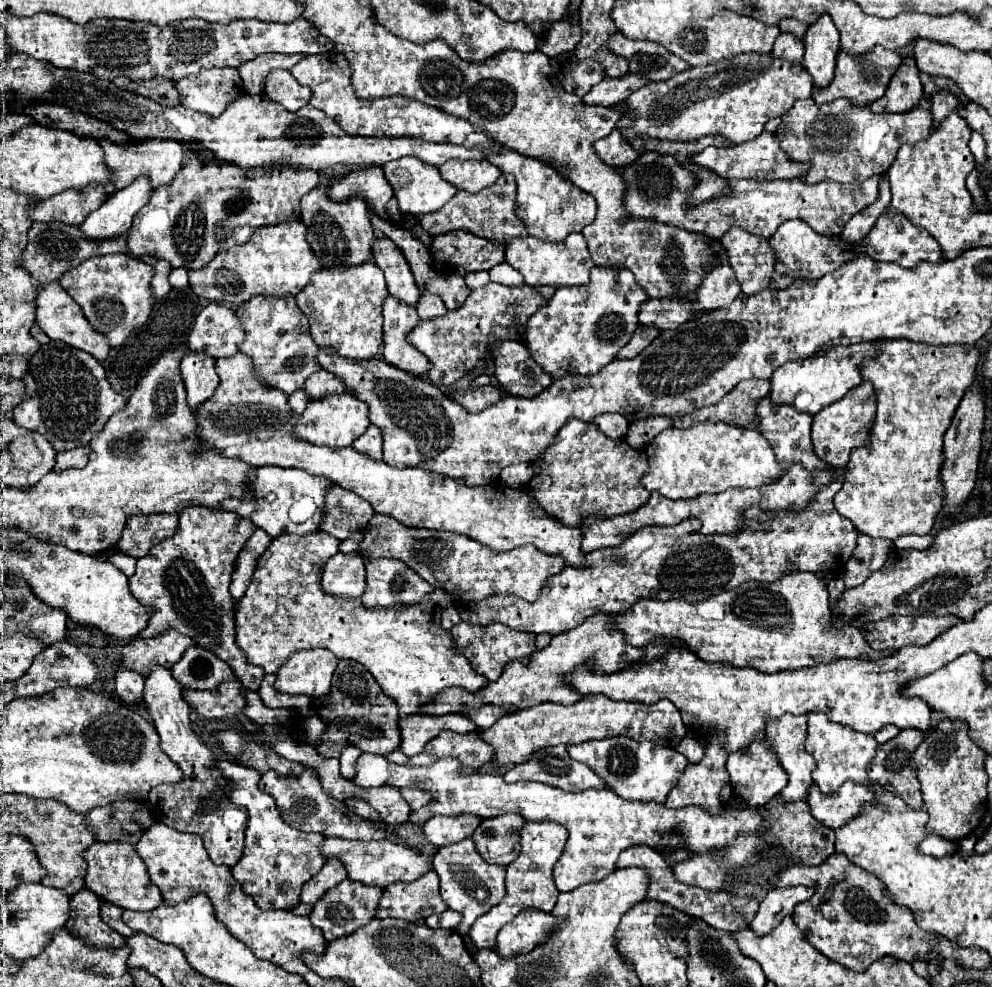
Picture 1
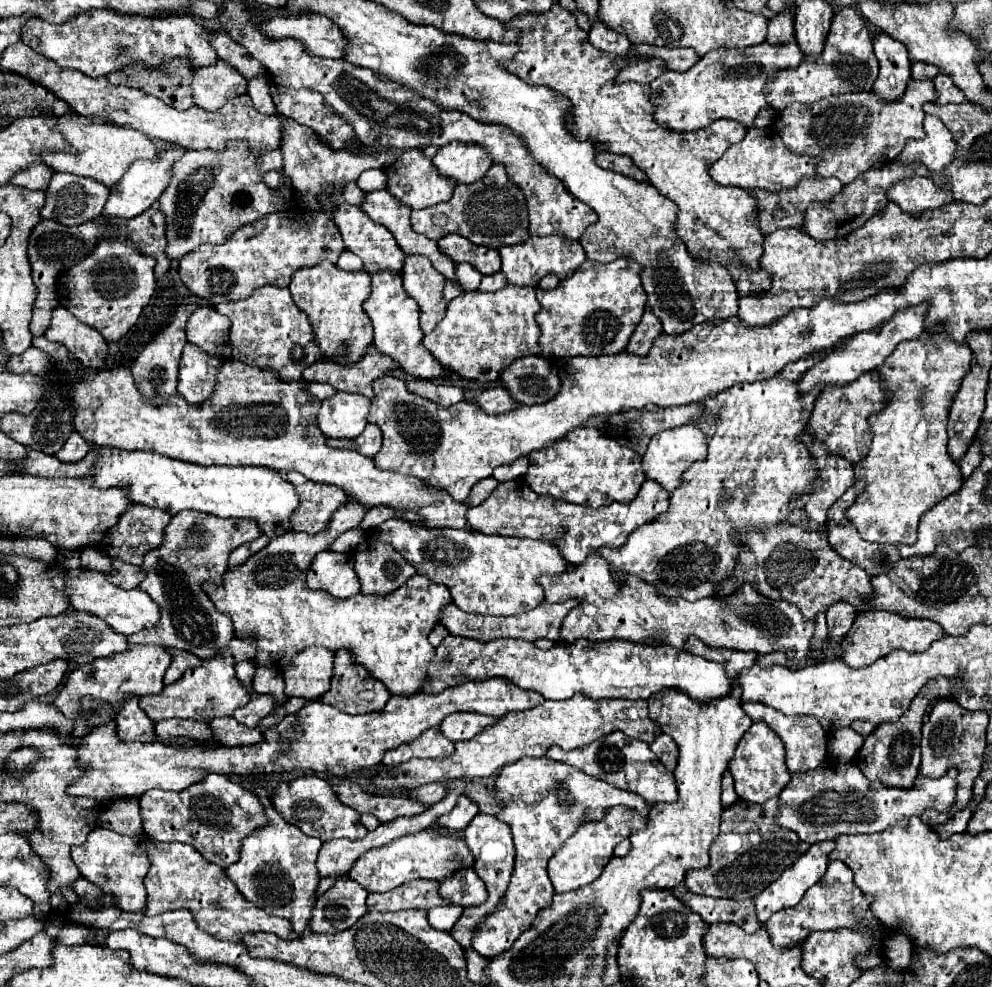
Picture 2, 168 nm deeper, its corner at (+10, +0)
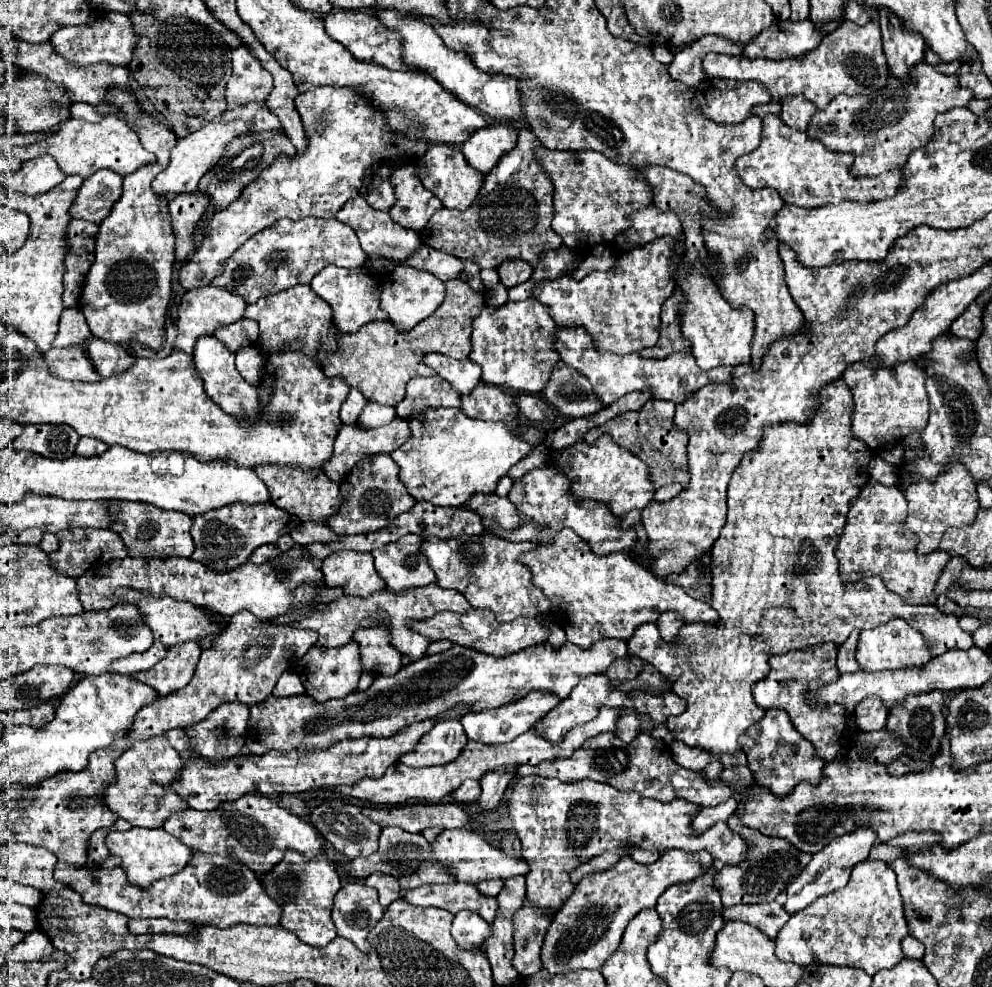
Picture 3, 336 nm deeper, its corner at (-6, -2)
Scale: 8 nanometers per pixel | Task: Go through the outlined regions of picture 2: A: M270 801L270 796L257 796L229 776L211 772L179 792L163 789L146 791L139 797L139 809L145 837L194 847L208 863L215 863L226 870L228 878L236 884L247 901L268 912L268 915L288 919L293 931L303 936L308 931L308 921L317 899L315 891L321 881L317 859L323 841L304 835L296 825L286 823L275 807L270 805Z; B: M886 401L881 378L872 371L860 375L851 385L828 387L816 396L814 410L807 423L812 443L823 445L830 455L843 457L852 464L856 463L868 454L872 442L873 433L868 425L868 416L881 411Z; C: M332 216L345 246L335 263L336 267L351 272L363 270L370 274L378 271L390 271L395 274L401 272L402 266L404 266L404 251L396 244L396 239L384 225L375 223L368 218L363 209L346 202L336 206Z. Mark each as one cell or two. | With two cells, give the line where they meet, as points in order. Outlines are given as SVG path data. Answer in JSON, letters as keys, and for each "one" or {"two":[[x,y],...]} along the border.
{"A":{"two":[[259,796],[266,821],[240,842],[237,859],[225,869]]},"B":"one","C":{"two":[[345,248],[347,247],[357,256],[362,263],[363,269]]}}

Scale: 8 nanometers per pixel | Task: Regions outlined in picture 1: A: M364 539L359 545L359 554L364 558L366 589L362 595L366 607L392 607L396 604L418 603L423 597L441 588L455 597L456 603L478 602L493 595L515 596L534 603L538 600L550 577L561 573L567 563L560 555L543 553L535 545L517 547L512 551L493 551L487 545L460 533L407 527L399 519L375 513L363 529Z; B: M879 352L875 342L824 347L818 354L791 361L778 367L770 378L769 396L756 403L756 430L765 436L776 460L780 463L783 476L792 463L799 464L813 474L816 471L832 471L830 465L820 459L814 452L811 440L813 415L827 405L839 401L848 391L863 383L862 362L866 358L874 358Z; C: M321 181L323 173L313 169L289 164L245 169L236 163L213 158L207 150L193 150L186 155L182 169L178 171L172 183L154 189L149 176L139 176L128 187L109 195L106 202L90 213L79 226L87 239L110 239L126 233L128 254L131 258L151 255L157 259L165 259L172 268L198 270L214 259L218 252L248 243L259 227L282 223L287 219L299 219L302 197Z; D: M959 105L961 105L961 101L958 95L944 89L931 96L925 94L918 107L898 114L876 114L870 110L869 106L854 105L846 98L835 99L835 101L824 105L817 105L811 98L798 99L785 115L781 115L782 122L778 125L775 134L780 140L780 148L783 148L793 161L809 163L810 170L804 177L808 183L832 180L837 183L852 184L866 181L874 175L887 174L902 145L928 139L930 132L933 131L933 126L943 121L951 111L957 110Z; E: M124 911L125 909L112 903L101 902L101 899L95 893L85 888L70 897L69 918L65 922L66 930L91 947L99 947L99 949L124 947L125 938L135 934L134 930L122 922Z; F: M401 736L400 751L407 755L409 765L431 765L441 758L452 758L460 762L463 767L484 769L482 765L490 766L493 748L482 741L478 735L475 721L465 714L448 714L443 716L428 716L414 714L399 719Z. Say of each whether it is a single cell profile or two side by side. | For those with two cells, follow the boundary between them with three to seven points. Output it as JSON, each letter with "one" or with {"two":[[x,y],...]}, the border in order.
{"A":{"two":[[364,559],[379,557],[399,559],[405,562],[434,588]]},"B":{"two":[[769,396],[775,403],[794,406],[799,411],[809,412],[812,416]]},"C":{"two":[[154,189],[151,192],[149,201],[133,217],[127,233]]},"D":{"two":[[931,96],[930,113],[934,124]]},"E":{"two":[[101,902],[99,904],[99,917],[101,920],[125,937]]},"F":{"two":[[477,731],[442,731],[420,752],[408,757]]}}

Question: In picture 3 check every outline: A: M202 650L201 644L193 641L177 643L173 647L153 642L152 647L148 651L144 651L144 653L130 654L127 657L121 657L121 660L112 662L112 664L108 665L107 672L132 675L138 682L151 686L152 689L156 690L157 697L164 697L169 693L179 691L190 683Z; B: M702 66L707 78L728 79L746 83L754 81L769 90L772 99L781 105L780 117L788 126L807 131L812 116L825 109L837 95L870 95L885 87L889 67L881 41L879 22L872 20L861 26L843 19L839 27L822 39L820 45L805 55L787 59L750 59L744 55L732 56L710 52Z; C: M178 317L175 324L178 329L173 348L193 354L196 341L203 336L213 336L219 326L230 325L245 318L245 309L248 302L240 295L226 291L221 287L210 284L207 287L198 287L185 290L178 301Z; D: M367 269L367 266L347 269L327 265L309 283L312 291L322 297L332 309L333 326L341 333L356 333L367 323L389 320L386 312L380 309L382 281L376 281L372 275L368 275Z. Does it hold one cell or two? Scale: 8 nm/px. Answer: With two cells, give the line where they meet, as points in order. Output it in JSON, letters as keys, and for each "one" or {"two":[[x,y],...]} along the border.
{"A":{"two":[[167,647],[162,658],[150,668],[131,674]]},"B":{"two":[[778,101],[783,96],[798,93],[818,109]]},"C":"one","D":"one"}

